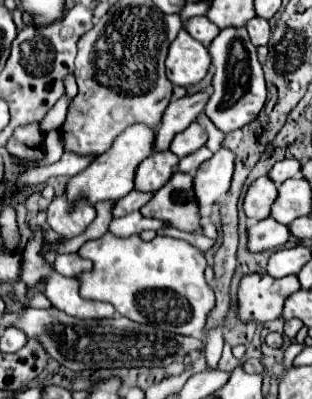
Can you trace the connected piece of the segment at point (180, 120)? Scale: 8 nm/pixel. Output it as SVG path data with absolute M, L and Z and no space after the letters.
M199 90L195 94L187 94L175 102L171 102L163 114L163 122L157 128L157 144L155 150L167 150L173 136L185 130L195 118L203 112L205 104L209 102L209 92Z

